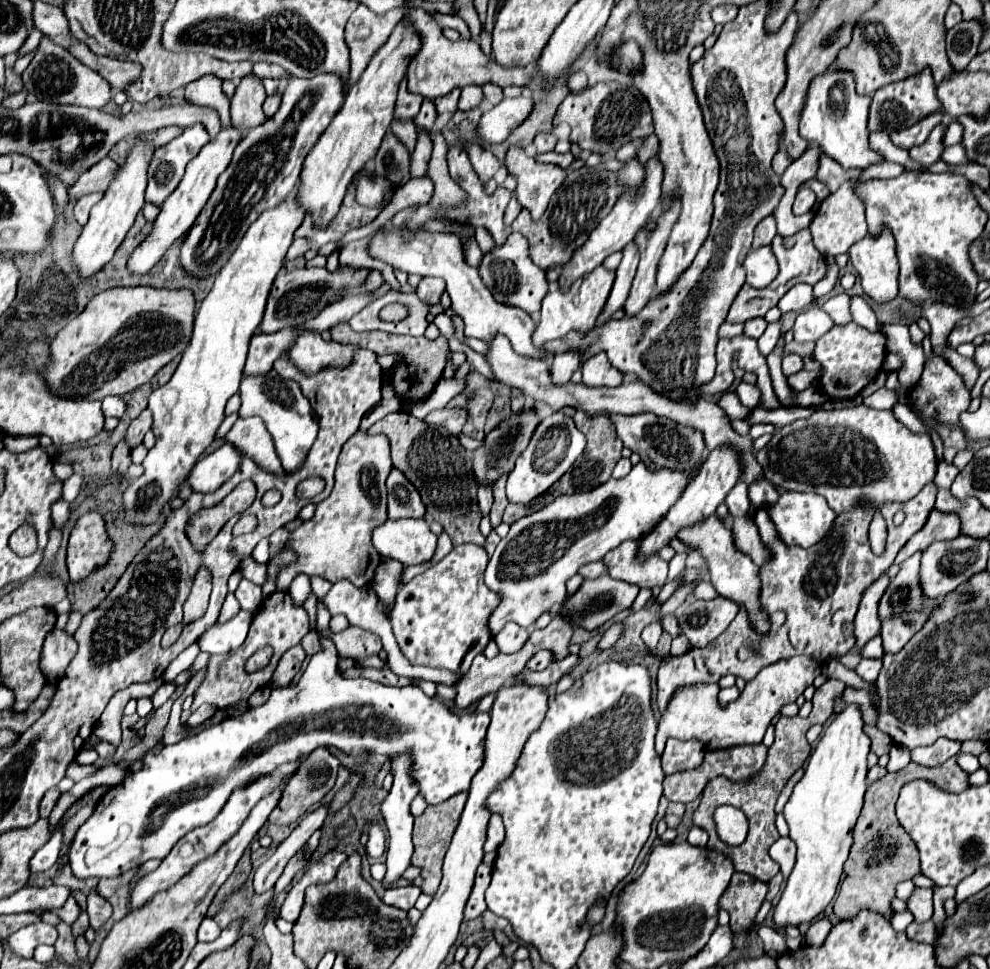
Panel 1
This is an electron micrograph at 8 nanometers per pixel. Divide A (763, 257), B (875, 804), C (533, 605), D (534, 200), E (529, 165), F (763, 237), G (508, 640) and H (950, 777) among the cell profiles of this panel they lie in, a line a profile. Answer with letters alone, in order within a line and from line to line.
A
B H
C
D E
F
G

